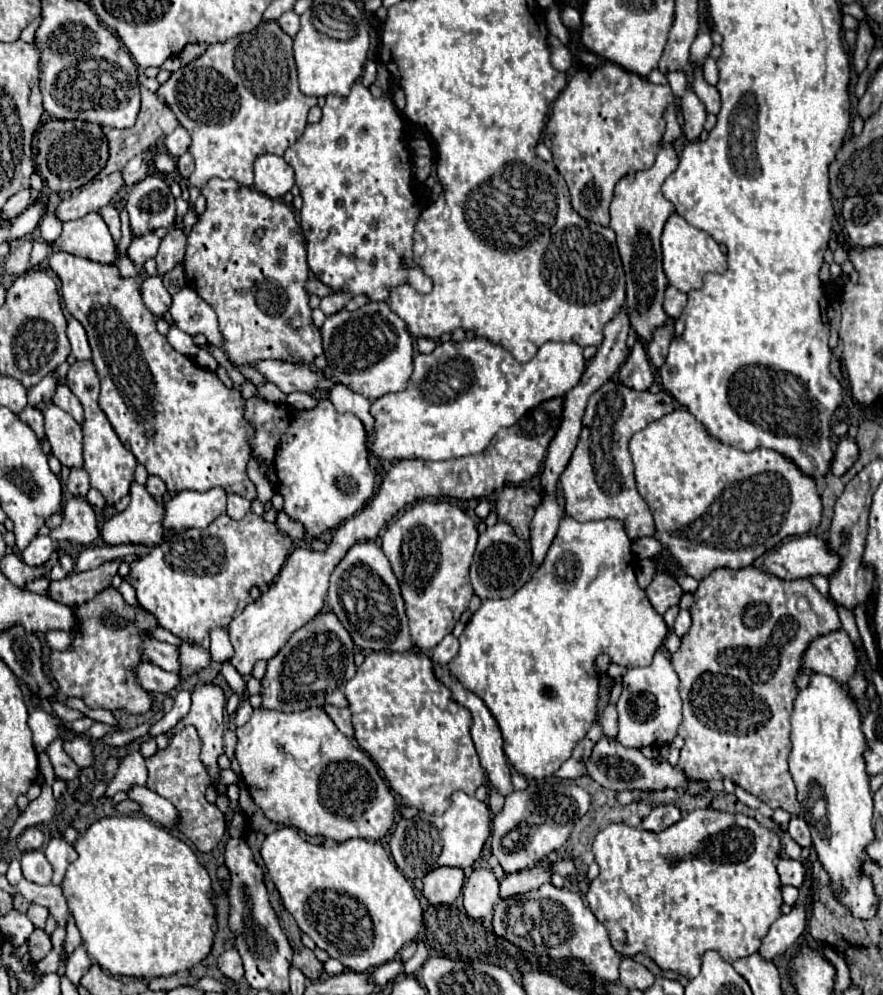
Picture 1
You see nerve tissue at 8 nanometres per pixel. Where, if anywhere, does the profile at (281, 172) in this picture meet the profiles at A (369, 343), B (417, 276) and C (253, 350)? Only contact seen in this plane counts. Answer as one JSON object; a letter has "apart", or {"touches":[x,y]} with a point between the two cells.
{"A":"apart","B":{"touches":[290,167]},"C":{"touches":[265,195]}}

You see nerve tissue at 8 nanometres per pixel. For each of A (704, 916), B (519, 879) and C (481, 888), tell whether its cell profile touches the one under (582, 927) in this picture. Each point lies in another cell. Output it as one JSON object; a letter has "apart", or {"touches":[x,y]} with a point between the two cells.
{"A":{"touches":[602,925]},"B":{"touches":[525,893]},"C":{"touches":[493,908]}}

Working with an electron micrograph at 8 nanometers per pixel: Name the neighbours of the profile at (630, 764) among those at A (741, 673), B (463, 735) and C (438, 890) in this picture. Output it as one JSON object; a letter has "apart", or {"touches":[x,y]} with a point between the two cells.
{"A":{"touches":[689,779]},"B":"apart","C":"apart"}

